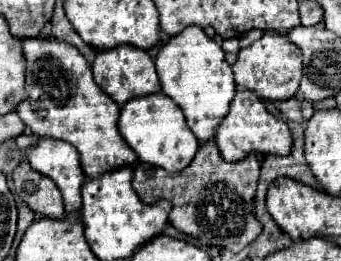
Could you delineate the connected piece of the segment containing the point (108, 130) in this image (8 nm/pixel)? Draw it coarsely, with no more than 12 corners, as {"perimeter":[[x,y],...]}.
{"perimeter":[[56,38],[22,40],[38,136],[72,144],[90,178],[132,166],[120,106]]}

